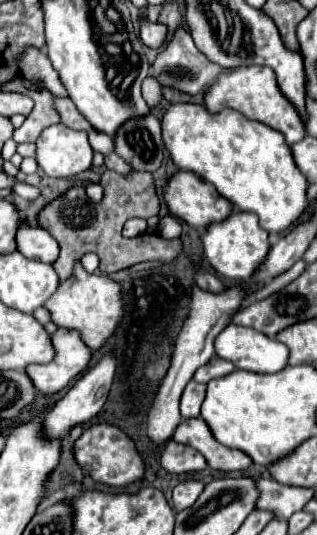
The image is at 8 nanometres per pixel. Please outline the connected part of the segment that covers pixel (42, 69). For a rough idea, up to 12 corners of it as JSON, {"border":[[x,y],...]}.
{"border":[[31,48],[21,58],[21,74],[67,98],[47,54]]}

